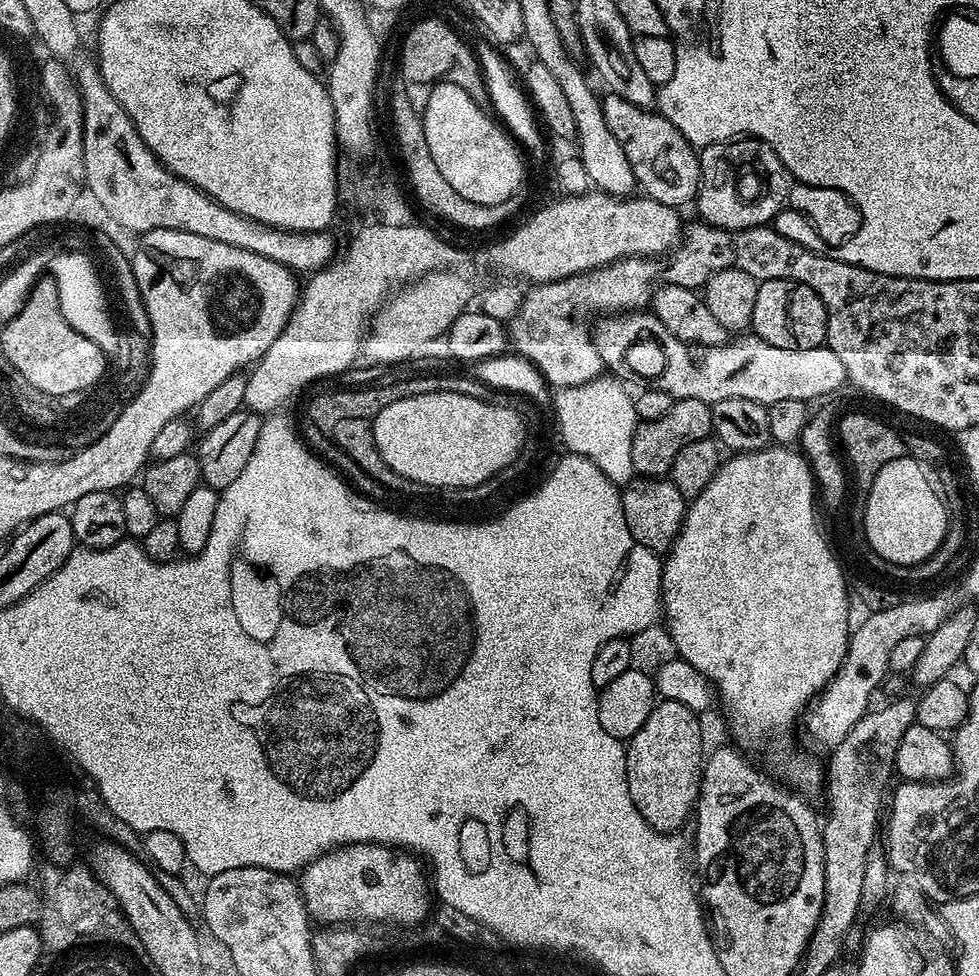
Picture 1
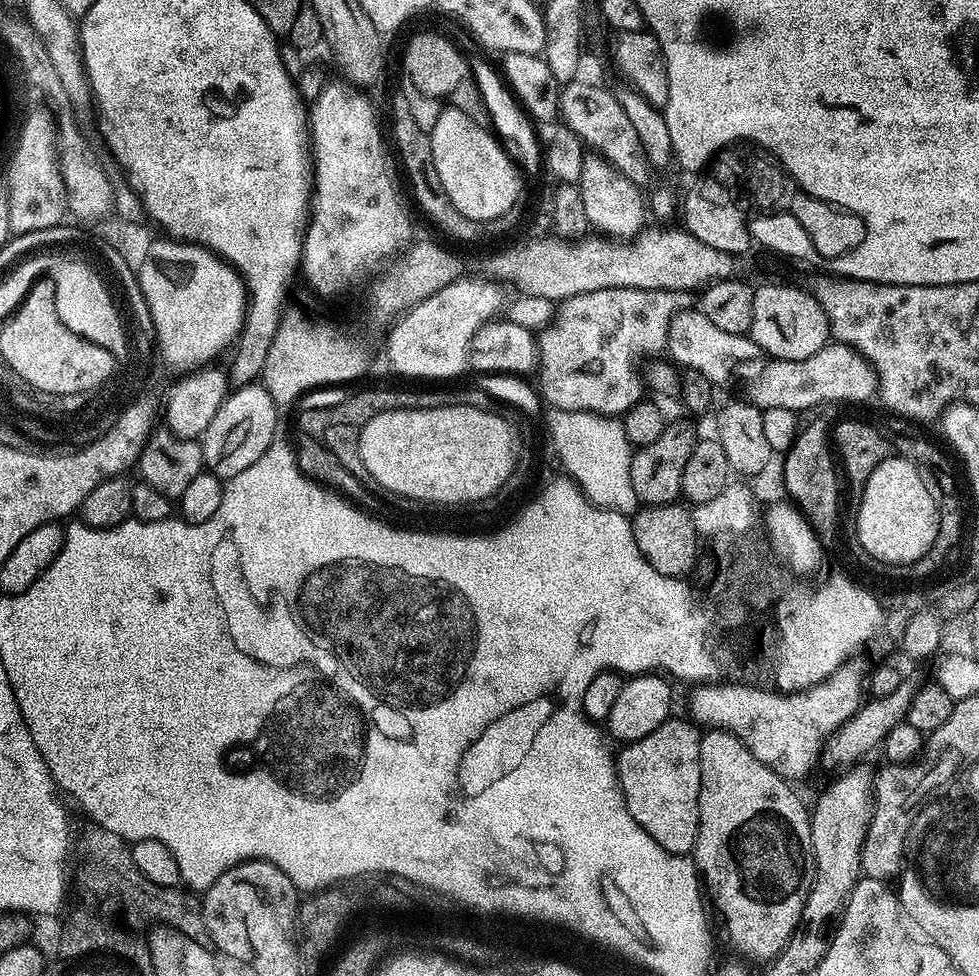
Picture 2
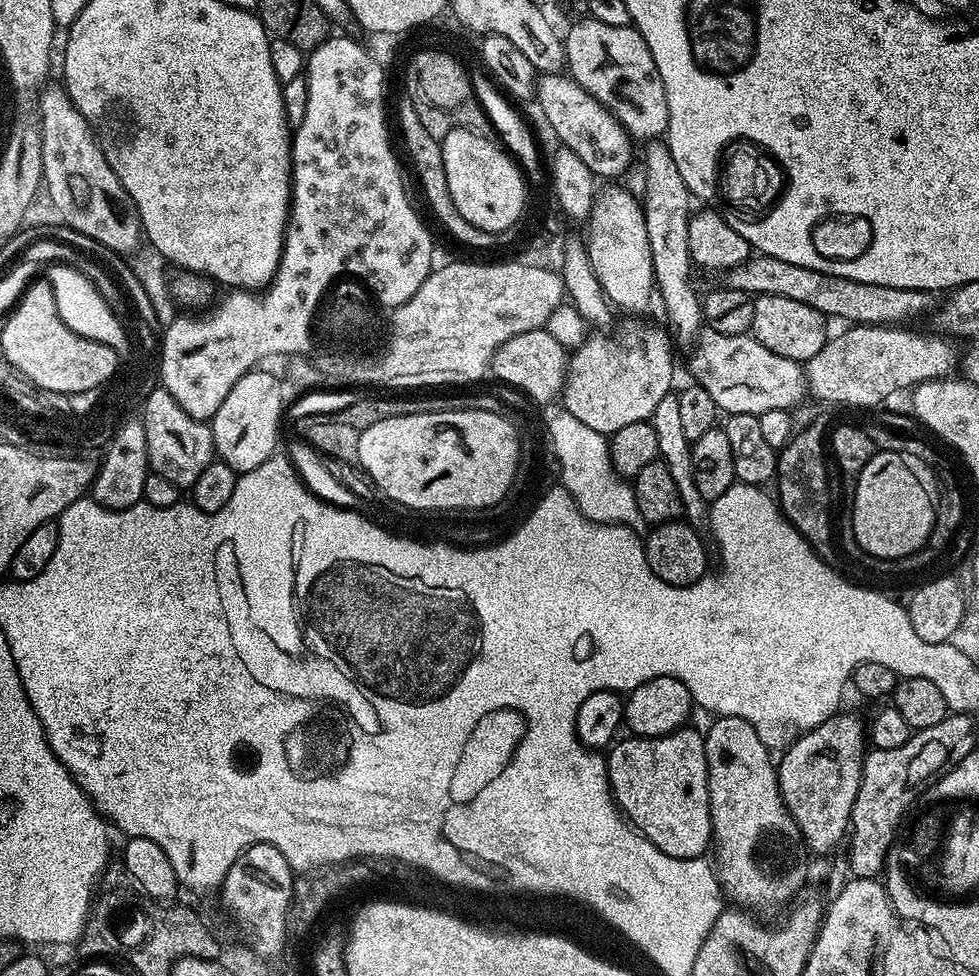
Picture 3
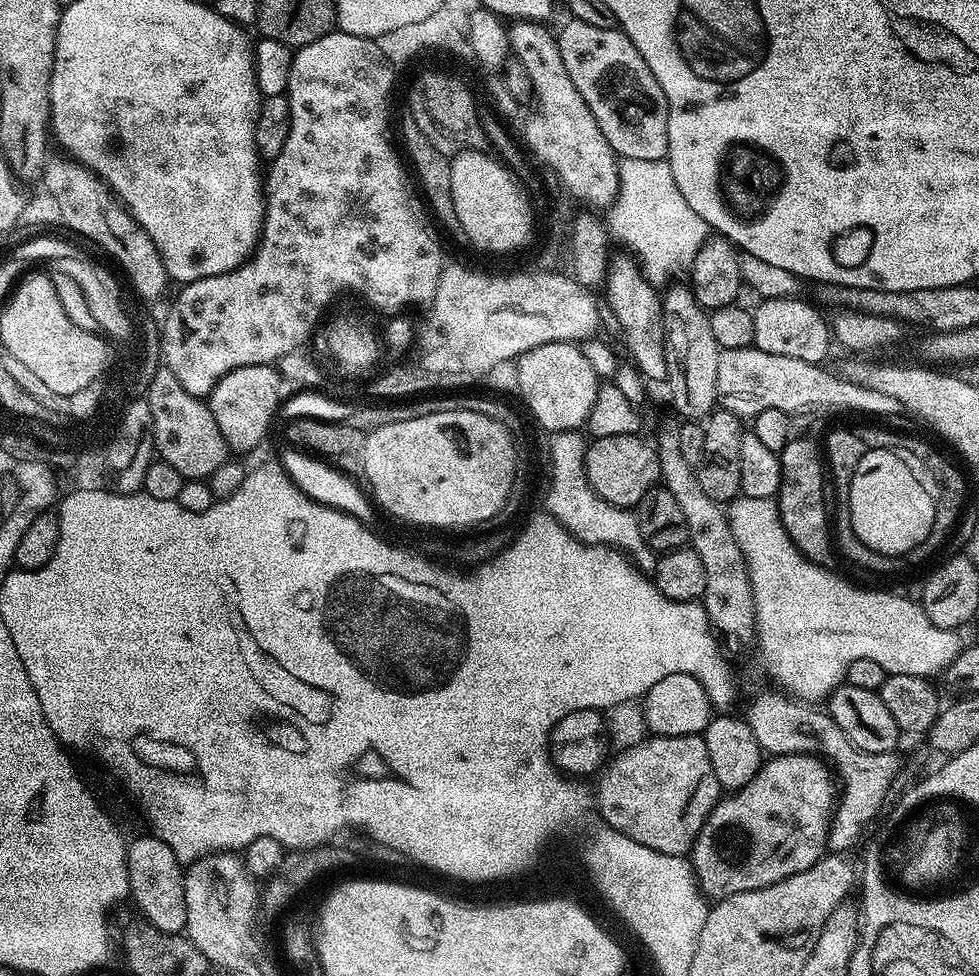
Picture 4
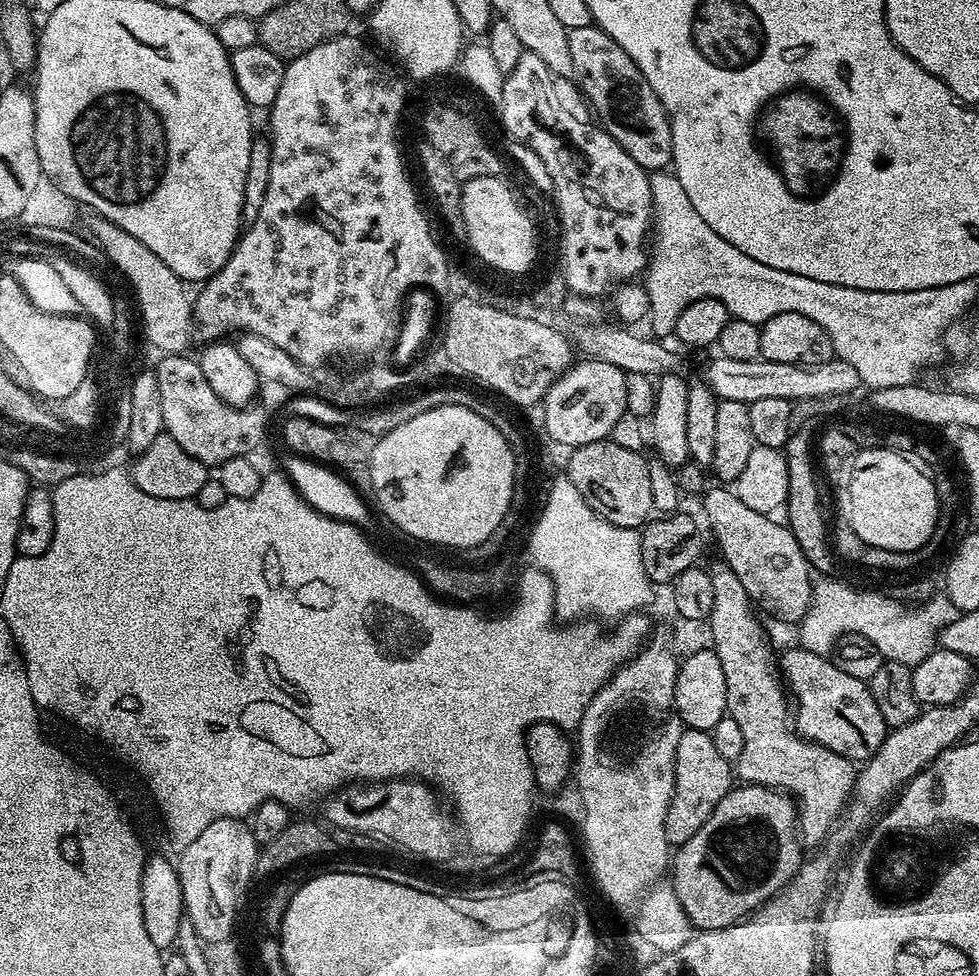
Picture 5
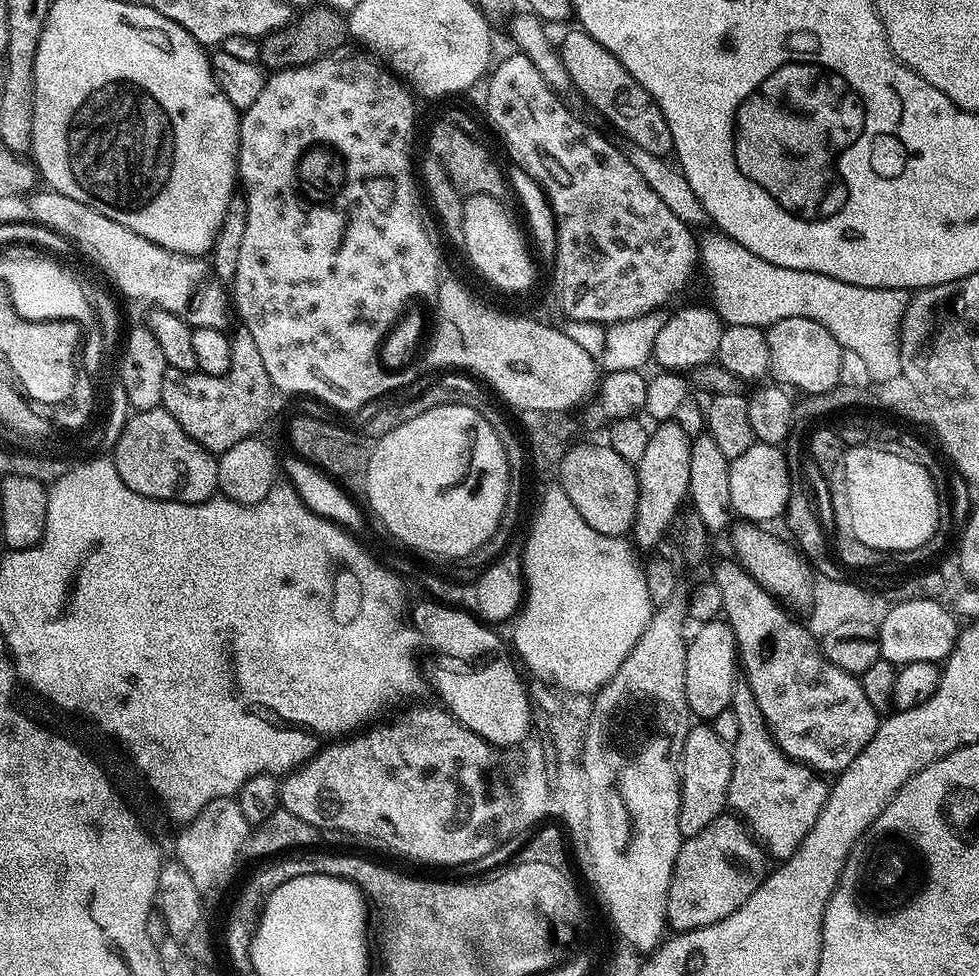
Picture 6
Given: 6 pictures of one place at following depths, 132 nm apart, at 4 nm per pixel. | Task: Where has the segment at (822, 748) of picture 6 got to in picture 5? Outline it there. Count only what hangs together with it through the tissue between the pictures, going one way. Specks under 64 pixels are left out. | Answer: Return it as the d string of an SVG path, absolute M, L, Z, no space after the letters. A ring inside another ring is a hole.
M803 646L793 647L785 656L779 657L778 667L794 705L796 731L805 740L814 740L850 761L863 762L871 758L882 746L890 729L867 683L838 670L827 655Z

